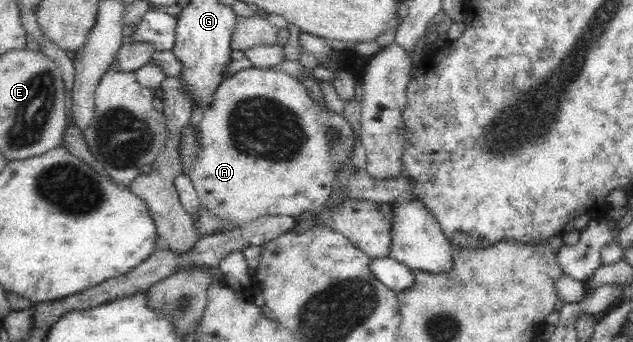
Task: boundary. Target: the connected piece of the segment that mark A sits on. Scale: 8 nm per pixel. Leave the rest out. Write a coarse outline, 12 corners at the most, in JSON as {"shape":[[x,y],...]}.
{"shape":[[299,78],[221,80],[190,172],[235,228],[311,212],[371,259],[378,203],[329,204],[358,138]]}

